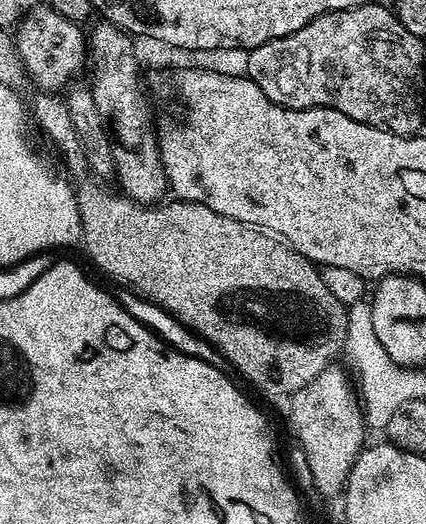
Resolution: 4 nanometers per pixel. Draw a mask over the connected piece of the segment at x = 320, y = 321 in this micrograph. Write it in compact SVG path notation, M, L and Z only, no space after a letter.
M89 180L77 182L74 194L78 200L78 210L82 220L81 240L86 241L86 253L94 260L95 267L103 269L112 280L119 281L120 284L127 285L128 288L135 289L138 293L143 293L148 300L155 301L160 308L167 309L176 320L183 321L190 329L195 329L208 344L215 345L260 392L271 393L274 397L282 397L285 393L287 395L299 393L304 387L308 387L308 383L312 383L312 379L316 379L316 375L320 375L337 362L334 360L337 359L338 353L340 357L346 348L347 306L342 305L340 299L332 295L332 291L328 291L322 278L322 269L304 255L297 253L282 238L266 232L265 229L258 229L255 225L228 219L228 215L220 215L207 205L177 199L170 199L156 205L142 205L139 201L133 201L121 192L113 193L112 190L105 189L107 186L101 180Z

